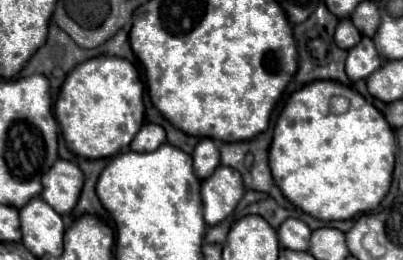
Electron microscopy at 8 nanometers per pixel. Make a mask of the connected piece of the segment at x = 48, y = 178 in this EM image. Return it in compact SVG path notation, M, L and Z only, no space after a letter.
M58 159L42 177L42 197L56 209L56 213L68 213L74 209L84 185L84 175L78 165Z

